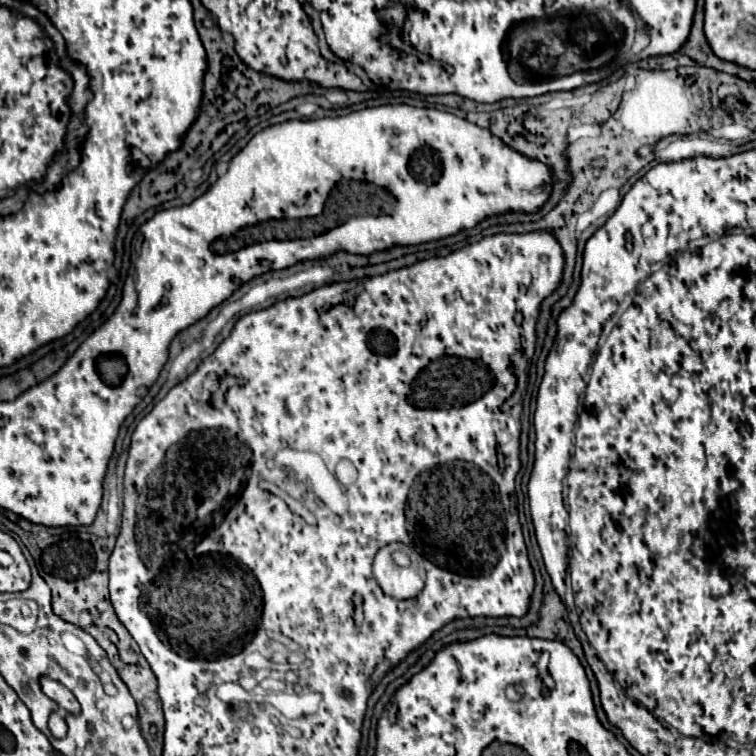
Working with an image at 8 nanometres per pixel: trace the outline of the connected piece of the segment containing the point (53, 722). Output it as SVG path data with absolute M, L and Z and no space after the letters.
M55 712L55 714L51 714L51 718L49 718L49 728L51 728L51 734L55 736L55 738L65 738L65 734L67 734L67 724L65 724L65 720Z

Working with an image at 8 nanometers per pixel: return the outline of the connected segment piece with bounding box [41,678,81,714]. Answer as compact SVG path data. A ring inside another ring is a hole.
M41 678L41 688L43 688L43 692L45 692L51 700L57 702L57 706L59 706L61 710L71 712L71 714L79 714L79 712L81 712L81 706L79 706L79 702L73 698L71 690L65 688L65 686L61 686L59 682L53 682L51 678Z

